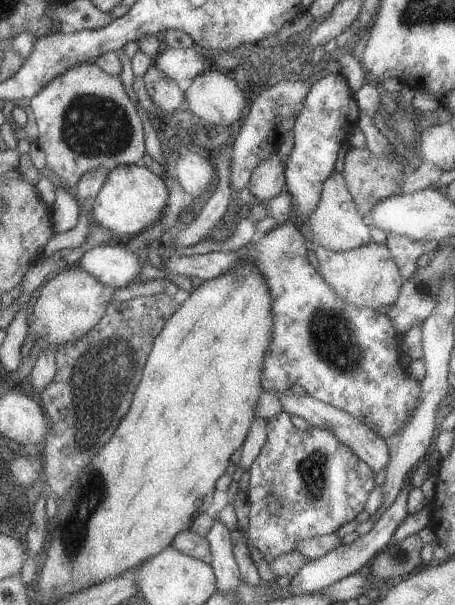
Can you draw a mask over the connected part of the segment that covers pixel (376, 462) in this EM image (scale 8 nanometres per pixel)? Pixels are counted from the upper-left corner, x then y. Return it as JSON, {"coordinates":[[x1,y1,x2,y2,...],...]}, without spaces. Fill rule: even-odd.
{"coordinates":[[289,389,276,394,276,396,281,402,282,411,302,417,310,426,328,430,340,443,350,448,350,451,354,453,356,457,359,457,360,461,366,463,374,473,385,467,388,463,389,451,387,443,348,412,334,407,333,405,322,403,307,394,303,397,297,396,290,392]]}

